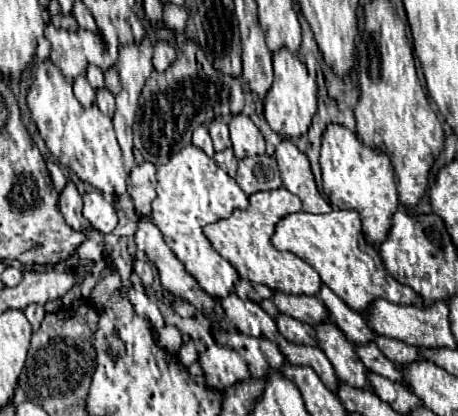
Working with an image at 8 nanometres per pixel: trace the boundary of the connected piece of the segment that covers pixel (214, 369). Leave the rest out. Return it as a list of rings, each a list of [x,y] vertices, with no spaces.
[[[223,345],[205,347],[199,353],[199,365],[205,373],[207,385],[213,389],[231,387],[237,381],[245,381],[249,377],[249,369],[239,353]]]

